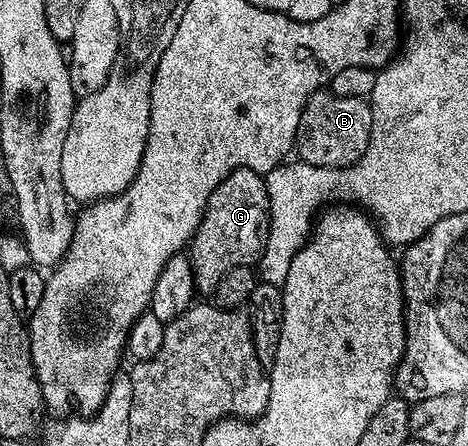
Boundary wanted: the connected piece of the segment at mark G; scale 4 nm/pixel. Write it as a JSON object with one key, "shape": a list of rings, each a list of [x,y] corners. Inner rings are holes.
{"shape":[[[237,169],[229,173],[208,195],[208,203],[202,212],[188,246],[188,263],[194,272],[194,288],[199,294],[211,294],[220,279],[232,271],[232,267],[253,266],[266,247],[266,232],[270,230],[270,204],[265,176],[258,169]]]}

